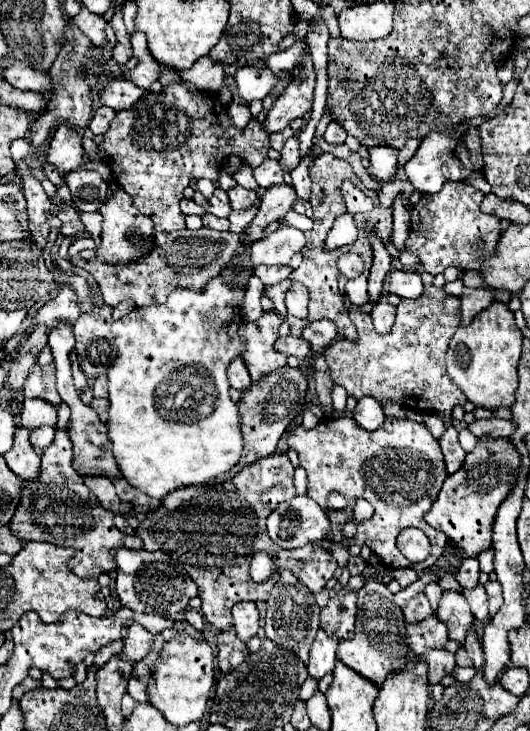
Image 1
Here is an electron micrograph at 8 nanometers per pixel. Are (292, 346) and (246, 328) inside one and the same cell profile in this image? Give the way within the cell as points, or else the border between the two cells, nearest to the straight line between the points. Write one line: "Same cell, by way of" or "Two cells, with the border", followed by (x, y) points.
Two cells, with the border (279, 337), (274, 342), (273, 351), (285, 354), (287, 357)

